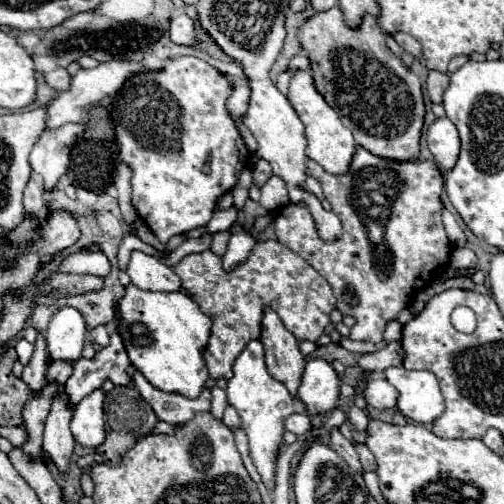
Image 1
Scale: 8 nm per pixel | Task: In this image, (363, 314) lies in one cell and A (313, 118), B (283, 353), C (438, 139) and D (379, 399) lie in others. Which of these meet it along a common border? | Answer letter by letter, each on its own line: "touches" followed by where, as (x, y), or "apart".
A: touches (328, 171)
B: apart
C: touches (437, 164)
D: apart

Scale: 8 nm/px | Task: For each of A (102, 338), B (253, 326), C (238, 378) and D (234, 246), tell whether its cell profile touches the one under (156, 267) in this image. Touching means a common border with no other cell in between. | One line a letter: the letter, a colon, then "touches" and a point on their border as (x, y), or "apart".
A: apart
B: touches (178, 276)
C: apart
D: apart

